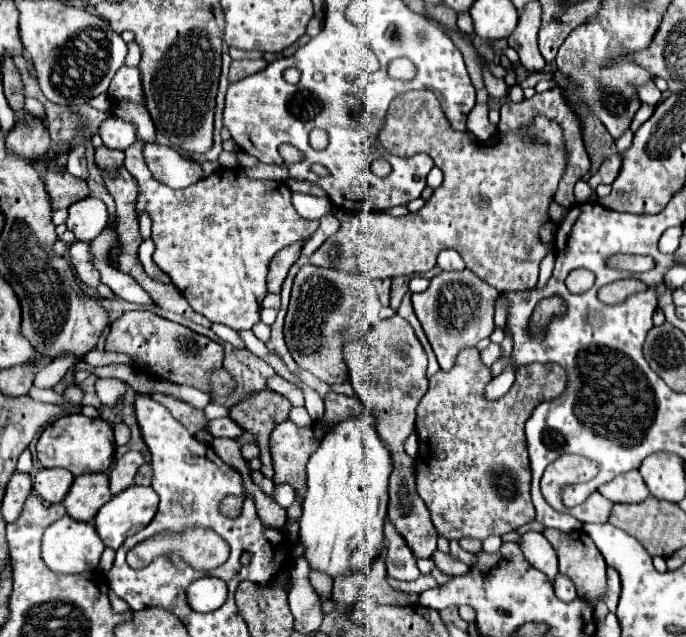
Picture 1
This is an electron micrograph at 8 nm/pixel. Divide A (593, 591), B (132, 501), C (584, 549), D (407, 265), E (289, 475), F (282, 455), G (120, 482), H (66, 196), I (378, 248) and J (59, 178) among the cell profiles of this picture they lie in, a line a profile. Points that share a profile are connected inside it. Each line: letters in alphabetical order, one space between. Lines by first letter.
A C
B
D I
E F
G
H J

